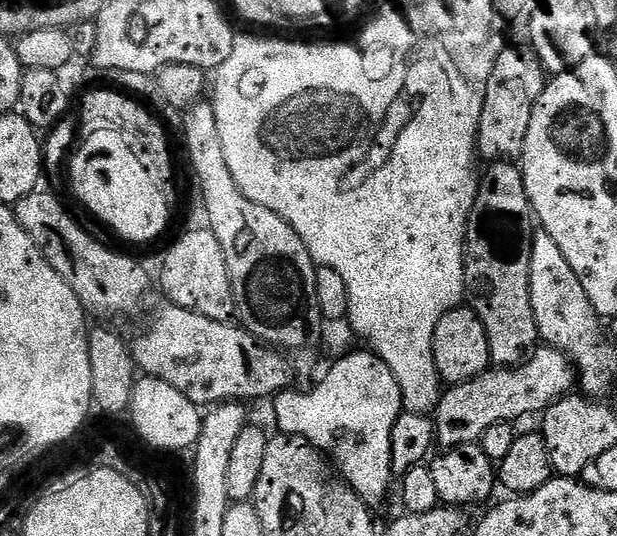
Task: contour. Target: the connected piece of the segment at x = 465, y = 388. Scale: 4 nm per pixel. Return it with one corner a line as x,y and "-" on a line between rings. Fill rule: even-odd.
538,346
524,360
523,365
510,367
513,367
510,371
501,371
505,369
487,370
481,375
476,375
474,379
456,384
452,389
446,390
442,394
441,403
437,406
435,412
435,423
438,428
449,427
445,431
444,446
446,448
456,447
458,443
471,443
480,440
481,434
491,425
506,421
517,421
520,415
525,415
528,411
537,410
537,413
544,412
550,404
557,402
562,396
568,396
574,390
572,389
572,387
575,387
574,364
564,351
559,351
556,347

